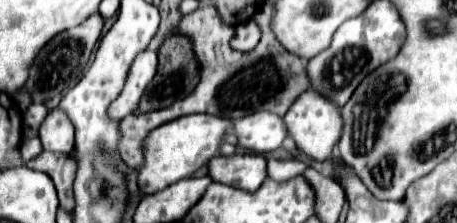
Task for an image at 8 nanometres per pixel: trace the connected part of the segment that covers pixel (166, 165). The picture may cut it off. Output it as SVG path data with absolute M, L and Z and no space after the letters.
M189 114L155 128L145 142L147 158L139 172L141 192L153 194L153 192L165 190L167 186L183 178L191 178L203 164L219 156L219 146L223 144L223 138L229 128L233 128L231 120L225 120L219 116L207 116L207 114Z

